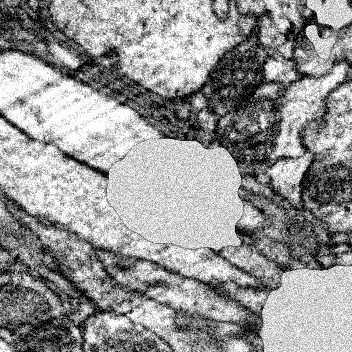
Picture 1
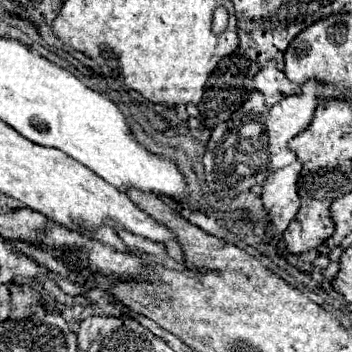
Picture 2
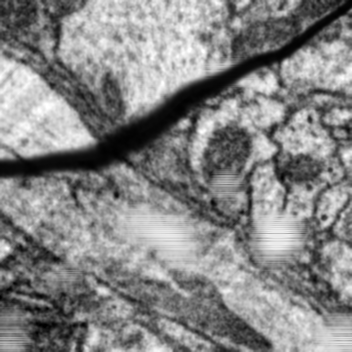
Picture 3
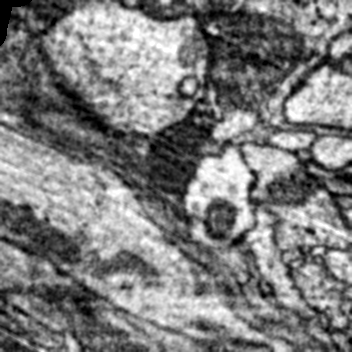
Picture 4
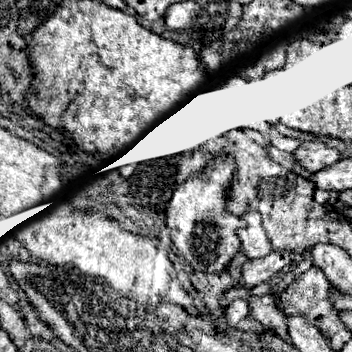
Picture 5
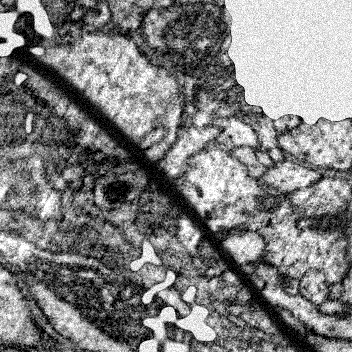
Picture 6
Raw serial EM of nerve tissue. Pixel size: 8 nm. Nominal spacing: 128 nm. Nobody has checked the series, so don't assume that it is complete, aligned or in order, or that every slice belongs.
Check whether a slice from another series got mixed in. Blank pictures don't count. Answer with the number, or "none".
none

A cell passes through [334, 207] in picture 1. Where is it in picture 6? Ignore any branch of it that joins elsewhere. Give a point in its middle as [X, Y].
[219, 193]

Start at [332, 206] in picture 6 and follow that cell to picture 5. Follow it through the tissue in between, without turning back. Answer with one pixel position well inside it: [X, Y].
[348, 175]

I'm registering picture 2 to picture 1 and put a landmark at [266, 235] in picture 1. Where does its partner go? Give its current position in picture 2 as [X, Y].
[267, 235]

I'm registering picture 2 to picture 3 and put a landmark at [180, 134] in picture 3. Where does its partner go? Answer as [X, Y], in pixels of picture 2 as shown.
[191, 164]

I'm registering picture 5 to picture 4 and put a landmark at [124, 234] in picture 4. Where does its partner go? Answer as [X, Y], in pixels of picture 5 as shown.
[111, 224]

